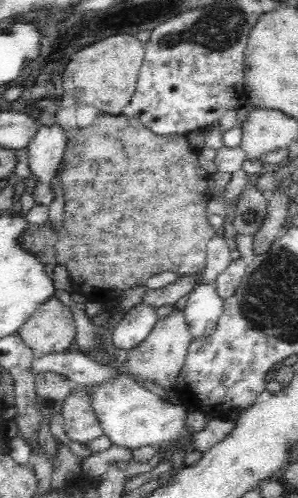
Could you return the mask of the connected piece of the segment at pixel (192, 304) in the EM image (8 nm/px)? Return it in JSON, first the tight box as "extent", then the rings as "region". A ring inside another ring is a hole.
{"extent":[182,284,224,342],"region":[[[210,284],[194,285],[182,310],[192,342],[209,338],[217,332],[224,300]]]}

